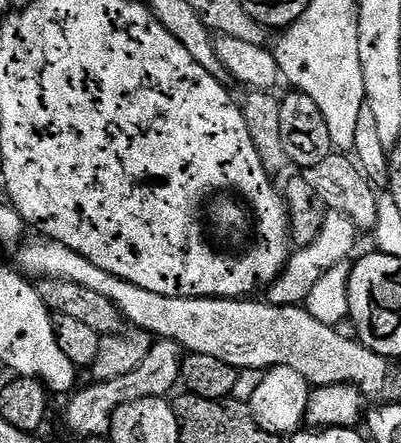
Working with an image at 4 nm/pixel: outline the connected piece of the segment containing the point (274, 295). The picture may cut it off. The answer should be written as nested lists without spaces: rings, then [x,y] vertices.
[[[328,210],[325,216],[325,224],[321,228],[317,240],[313,240],[313,244],[296,249],[288,257],[283,266],[283,271],[275,277],[270,286],[266,287],[266,301],[273,306],[303,304],[309,296],[309,292],[316,287],[317,280],[321,279],[325,272],[329,272],[337,264],[346,262],[352,257],[351,249],[355,246],[355,237],[357,237],[357,231],[353,220],[349,220],[349,216],[345,216],[336,210]]]

